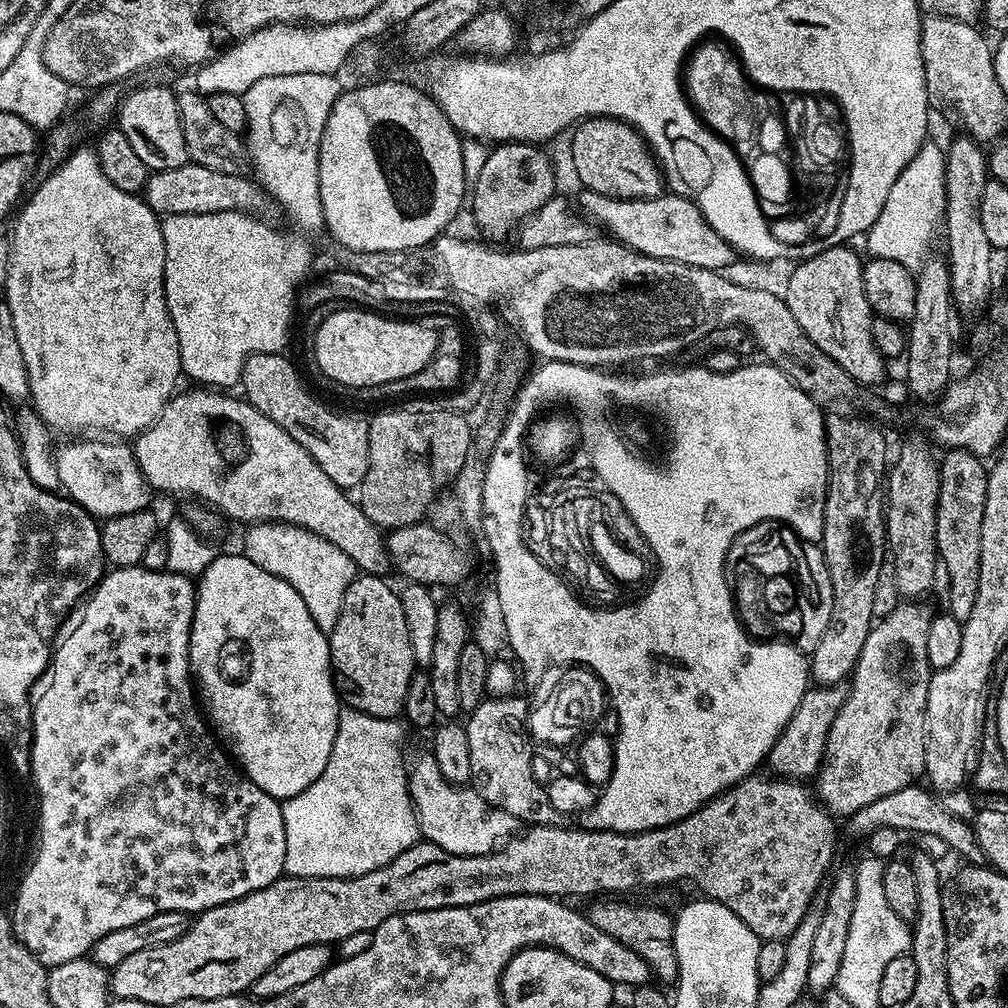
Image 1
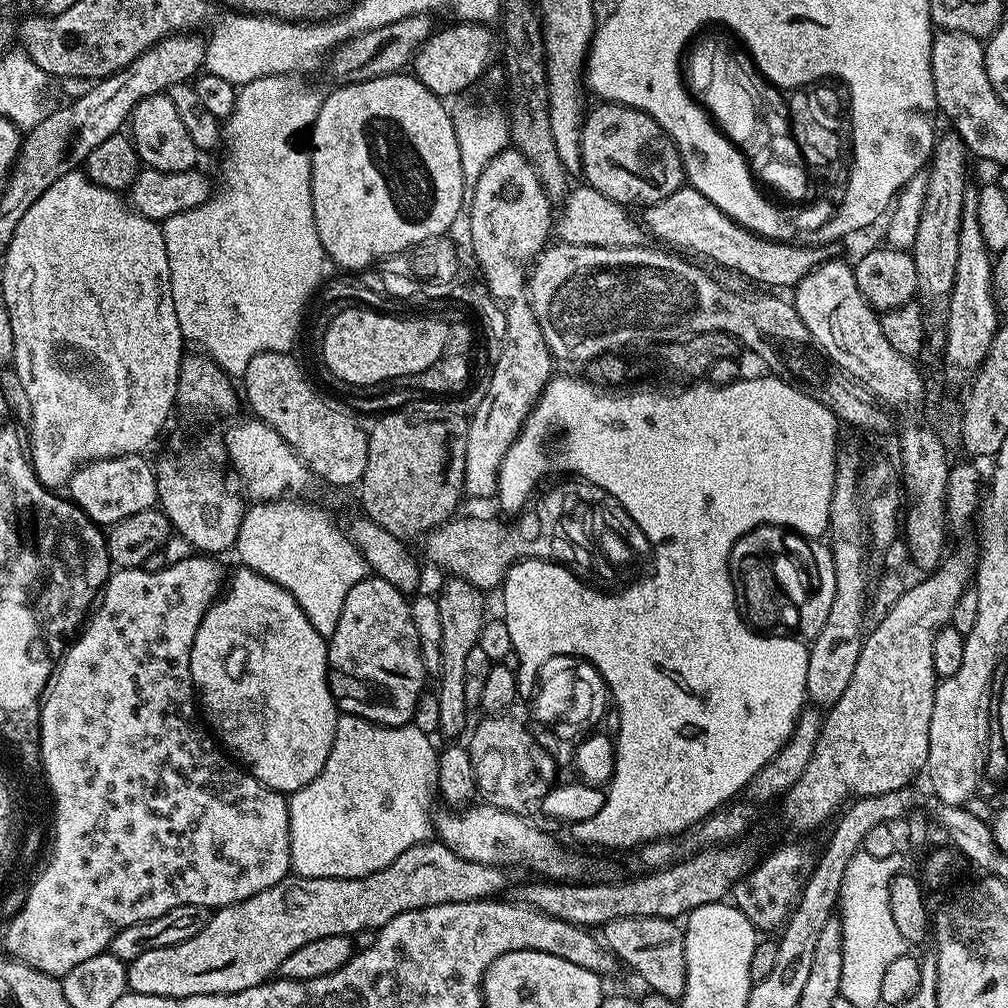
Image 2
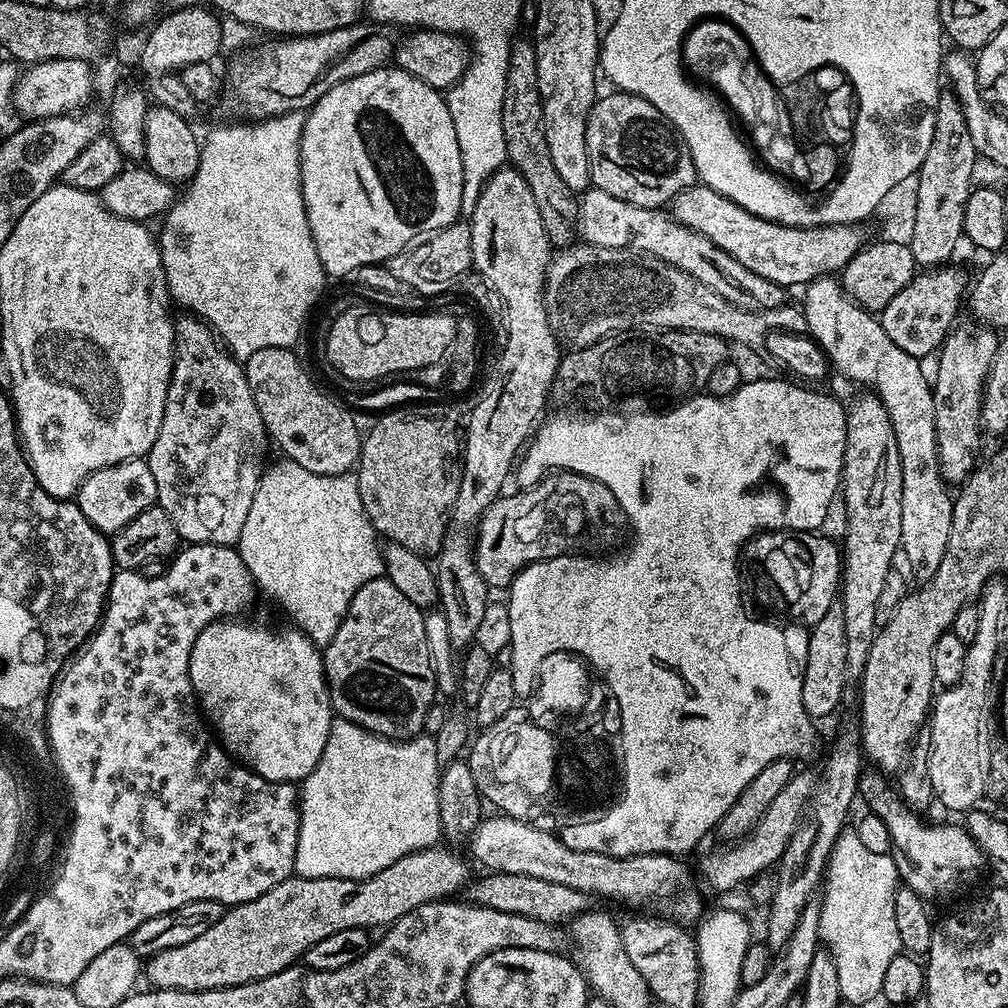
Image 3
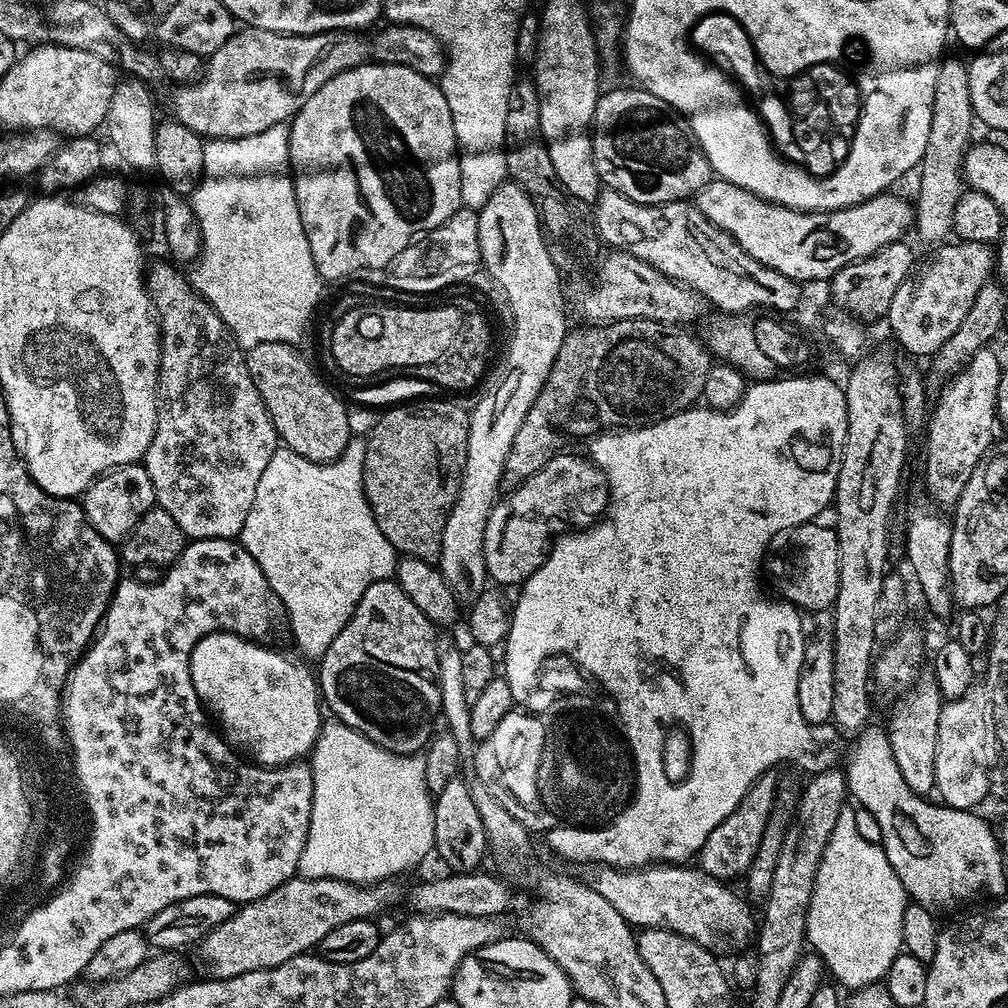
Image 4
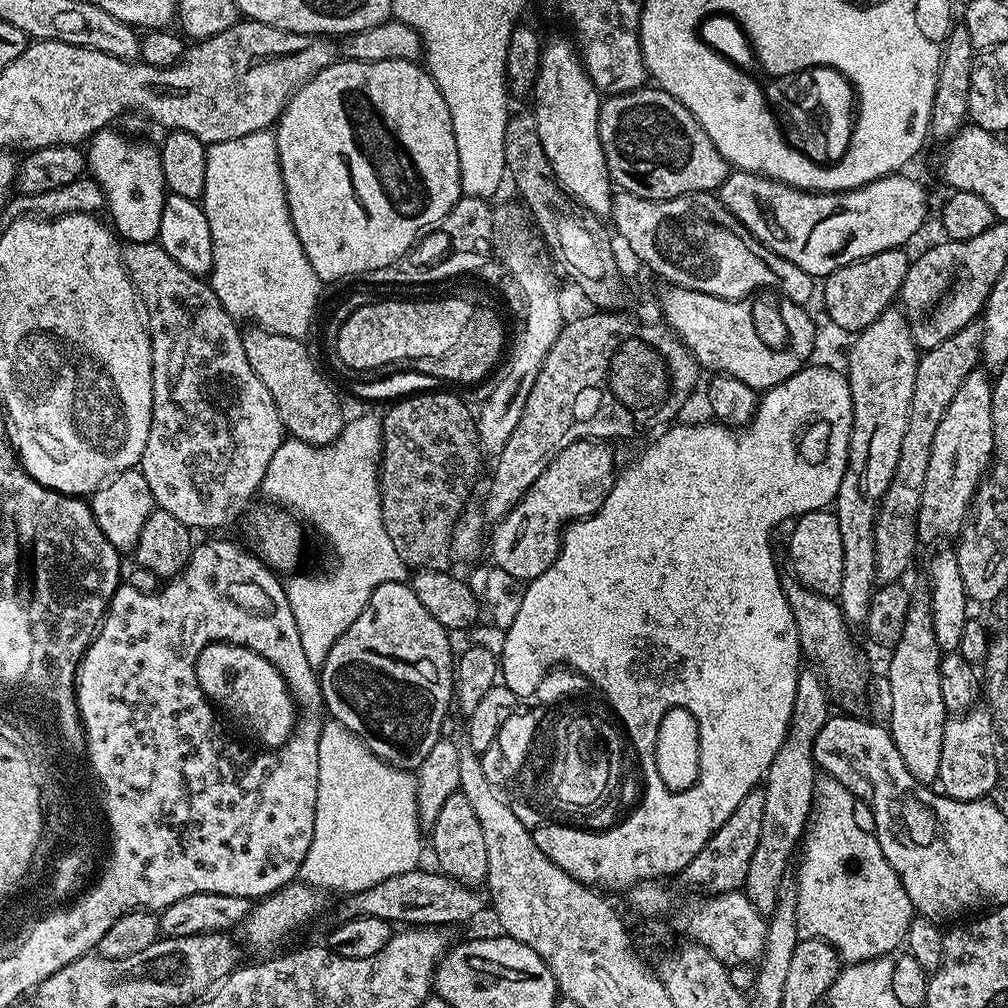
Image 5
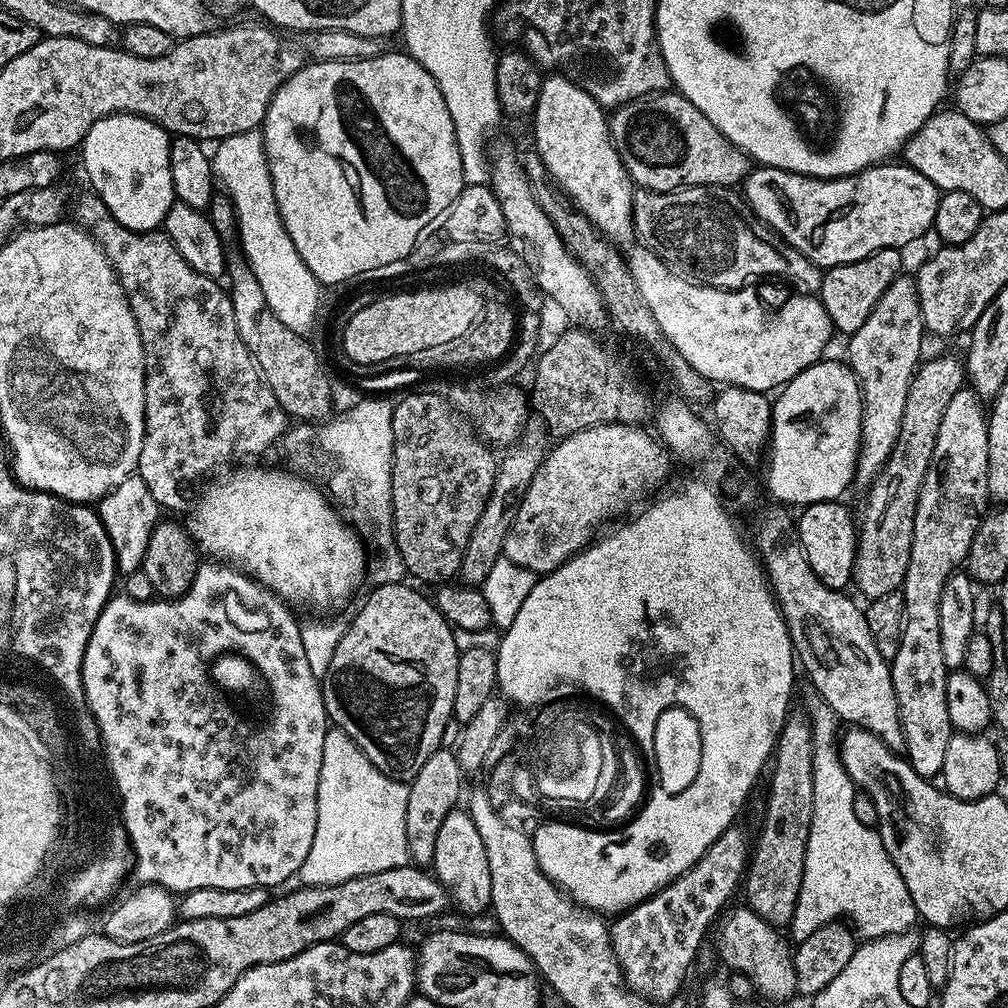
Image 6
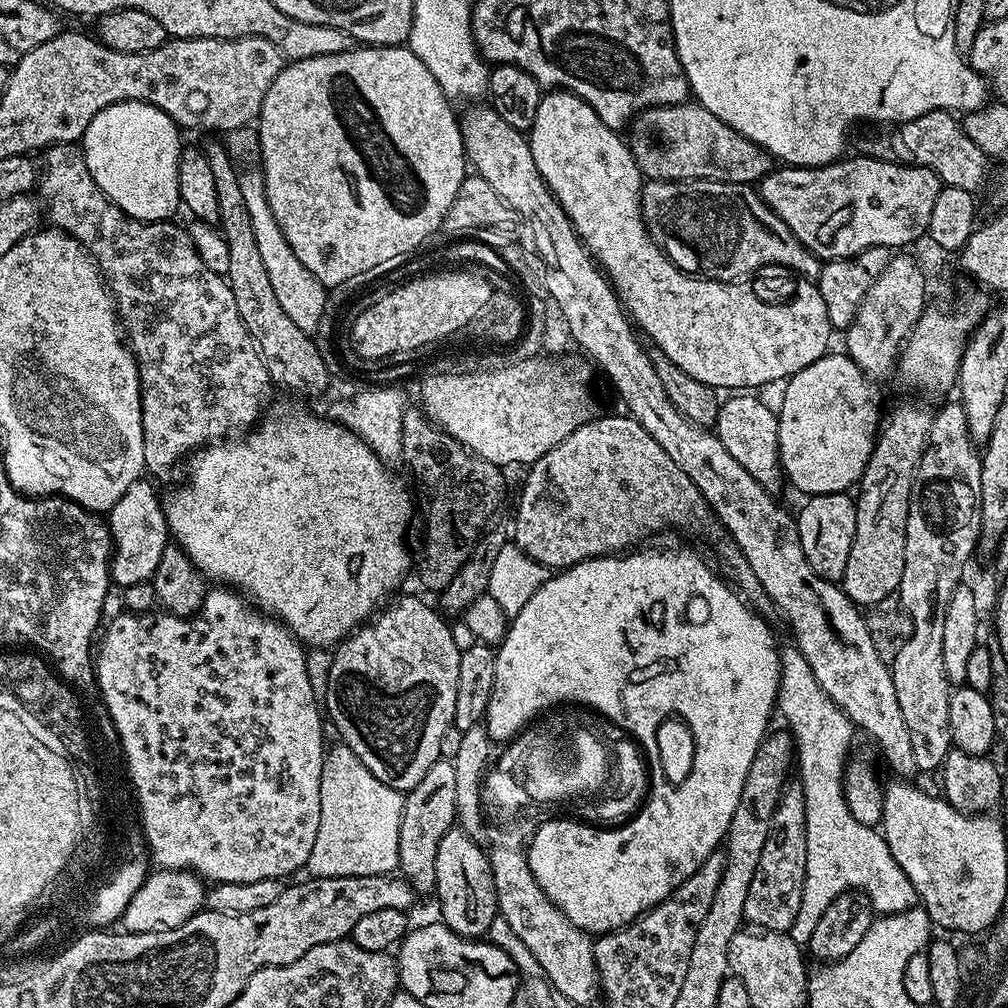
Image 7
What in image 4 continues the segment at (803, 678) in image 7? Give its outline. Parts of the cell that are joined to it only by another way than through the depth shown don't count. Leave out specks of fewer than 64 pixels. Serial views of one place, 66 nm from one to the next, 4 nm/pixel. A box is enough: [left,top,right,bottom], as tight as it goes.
[804,806,910,990]

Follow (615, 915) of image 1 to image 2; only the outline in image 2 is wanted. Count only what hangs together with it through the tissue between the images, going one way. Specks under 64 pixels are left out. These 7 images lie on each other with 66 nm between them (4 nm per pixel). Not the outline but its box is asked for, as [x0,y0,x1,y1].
[602,918,684,1001]

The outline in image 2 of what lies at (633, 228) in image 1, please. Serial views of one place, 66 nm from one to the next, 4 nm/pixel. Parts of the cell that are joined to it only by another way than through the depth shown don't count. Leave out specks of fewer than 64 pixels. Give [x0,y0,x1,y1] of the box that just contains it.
[643,186,826,286]

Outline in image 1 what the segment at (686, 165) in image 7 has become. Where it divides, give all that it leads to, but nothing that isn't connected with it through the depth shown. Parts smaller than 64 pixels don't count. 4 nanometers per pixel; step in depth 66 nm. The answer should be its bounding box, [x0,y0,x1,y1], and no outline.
[571,116,665,200]

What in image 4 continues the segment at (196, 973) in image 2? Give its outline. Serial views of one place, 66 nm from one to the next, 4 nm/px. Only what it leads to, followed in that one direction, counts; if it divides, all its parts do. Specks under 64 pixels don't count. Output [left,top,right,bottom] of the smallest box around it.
[199,874,402,980]

